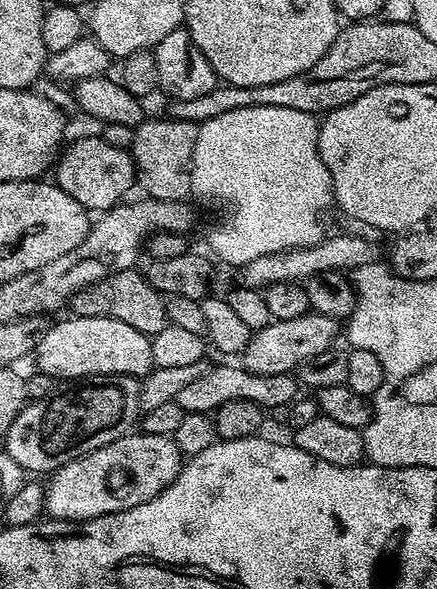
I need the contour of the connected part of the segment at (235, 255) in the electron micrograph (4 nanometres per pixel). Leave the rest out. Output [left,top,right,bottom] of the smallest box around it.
[193,106,334,266]

